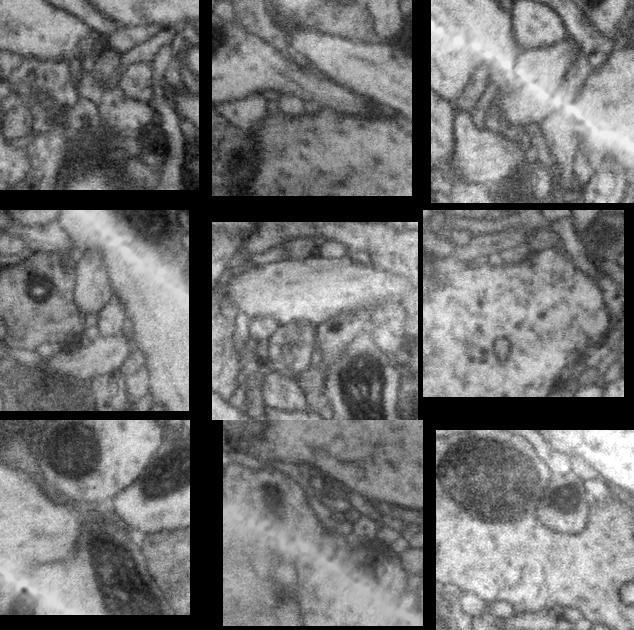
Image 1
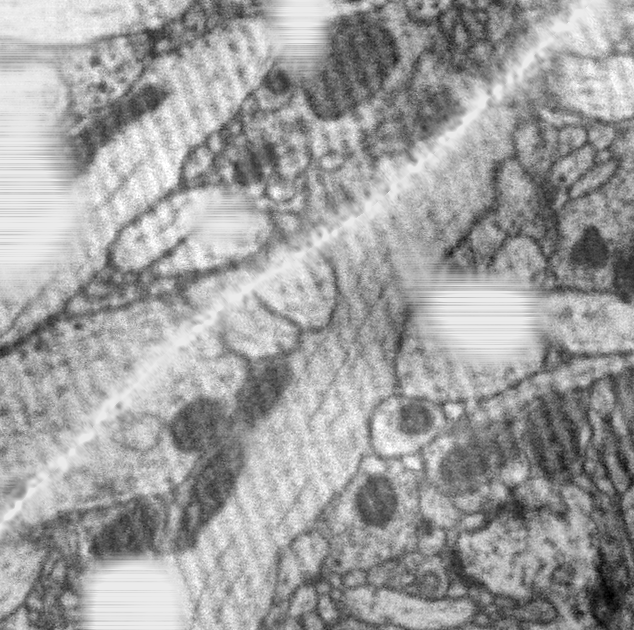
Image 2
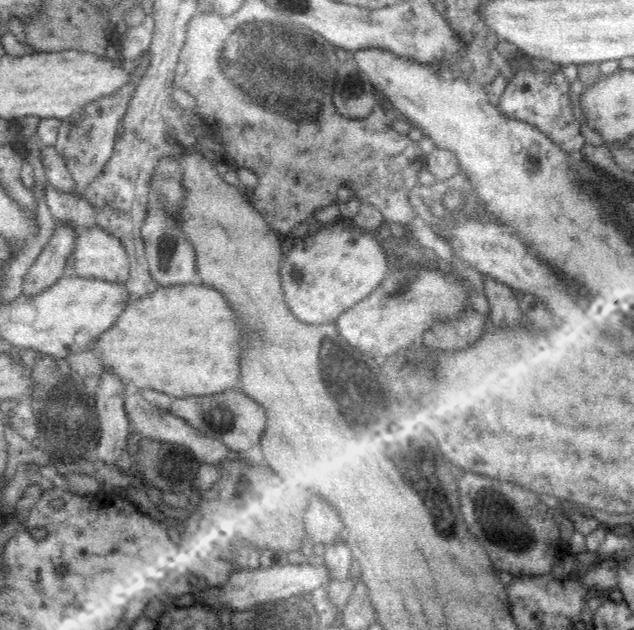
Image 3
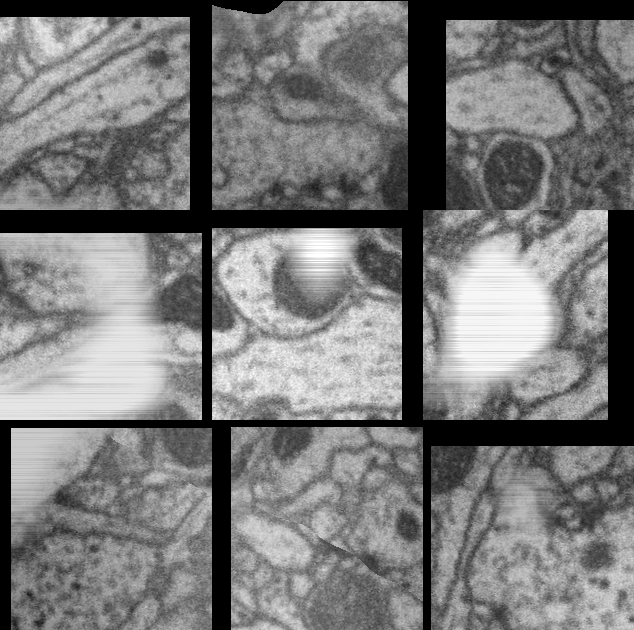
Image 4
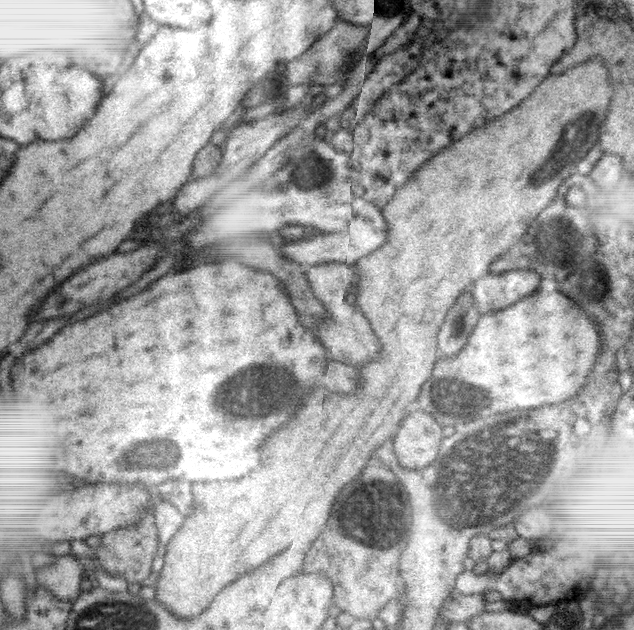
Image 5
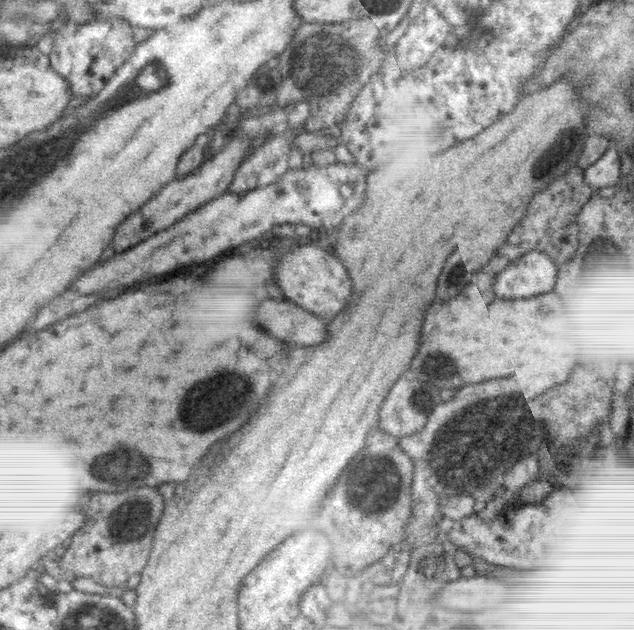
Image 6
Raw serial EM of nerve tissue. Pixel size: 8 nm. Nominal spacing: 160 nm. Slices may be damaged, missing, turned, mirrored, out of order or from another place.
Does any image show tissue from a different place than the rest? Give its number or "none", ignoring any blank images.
none

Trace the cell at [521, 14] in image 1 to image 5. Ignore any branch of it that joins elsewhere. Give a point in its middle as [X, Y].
[493, 292]

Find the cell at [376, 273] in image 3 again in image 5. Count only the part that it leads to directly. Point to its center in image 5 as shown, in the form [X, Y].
[344, 335]

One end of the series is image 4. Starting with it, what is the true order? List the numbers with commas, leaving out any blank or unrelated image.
4, 1, 3, 2, 6, 5

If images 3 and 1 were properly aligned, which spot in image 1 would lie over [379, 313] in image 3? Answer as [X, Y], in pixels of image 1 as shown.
[143, 496]

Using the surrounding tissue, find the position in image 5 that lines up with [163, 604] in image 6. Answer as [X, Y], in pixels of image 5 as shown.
[174, 600]

